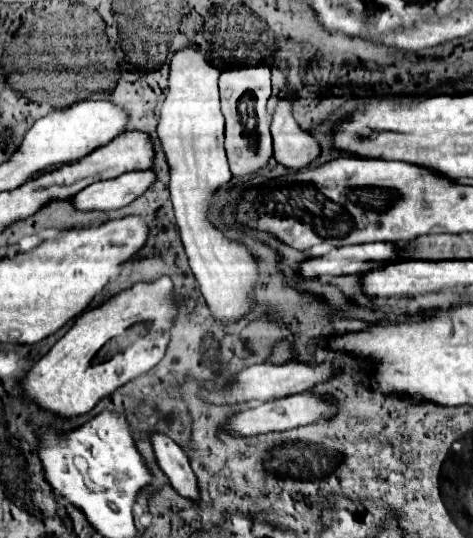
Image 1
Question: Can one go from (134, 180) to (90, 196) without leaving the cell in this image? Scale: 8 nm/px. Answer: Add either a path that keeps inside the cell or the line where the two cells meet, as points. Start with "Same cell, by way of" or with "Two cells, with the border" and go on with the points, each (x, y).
Same cell, by way of (112, 190)

